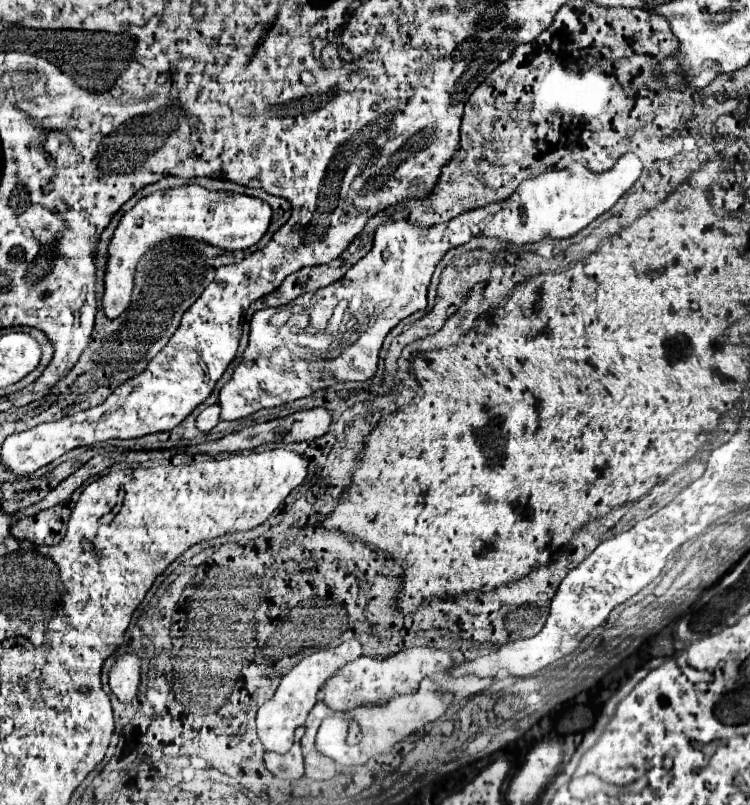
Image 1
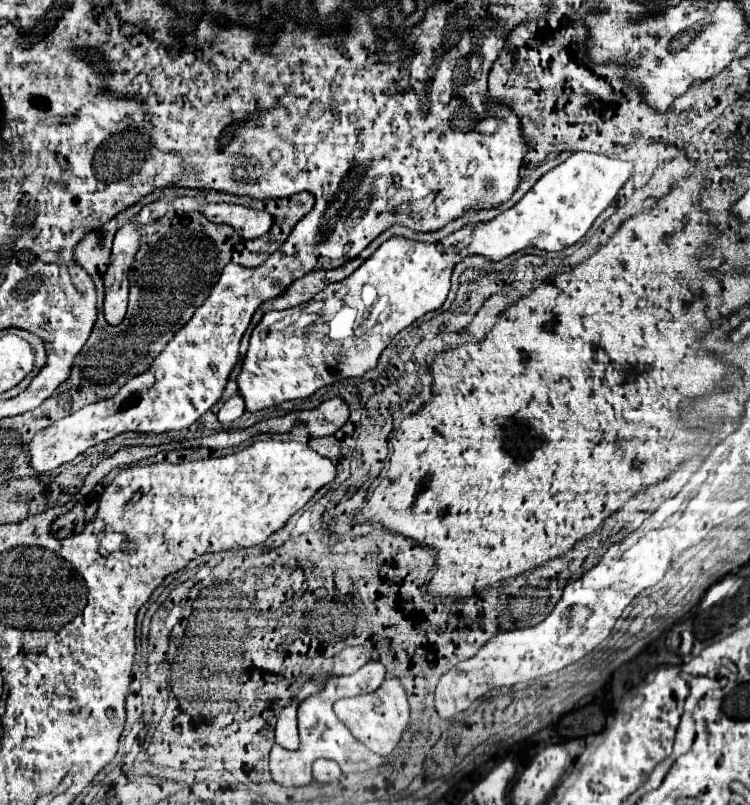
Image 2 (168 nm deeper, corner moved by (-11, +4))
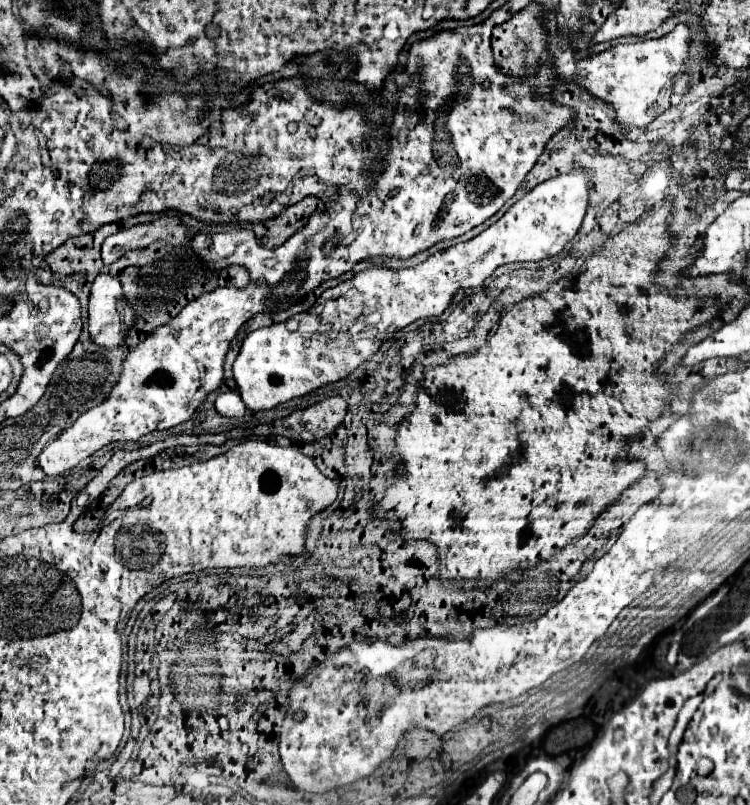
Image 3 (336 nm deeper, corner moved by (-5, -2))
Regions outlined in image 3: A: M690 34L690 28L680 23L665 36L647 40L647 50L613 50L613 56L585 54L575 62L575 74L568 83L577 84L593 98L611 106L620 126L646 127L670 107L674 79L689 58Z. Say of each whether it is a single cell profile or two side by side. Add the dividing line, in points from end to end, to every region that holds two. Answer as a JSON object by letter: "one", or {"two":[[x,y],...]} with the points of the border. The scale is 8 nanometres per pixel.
{"A":"one"}

